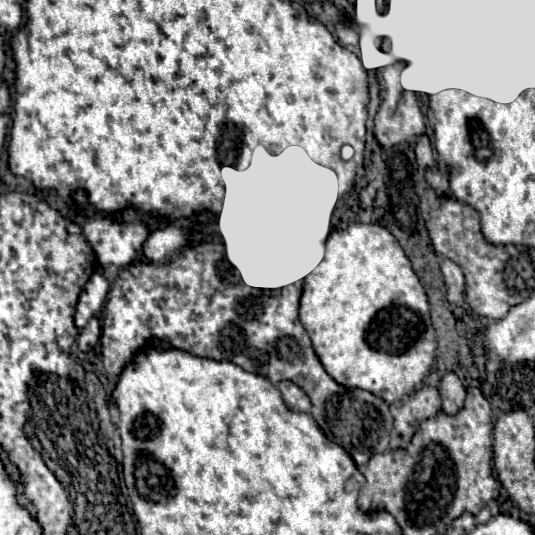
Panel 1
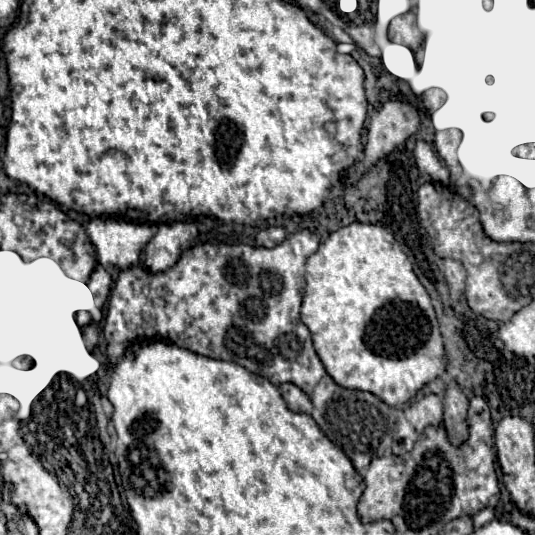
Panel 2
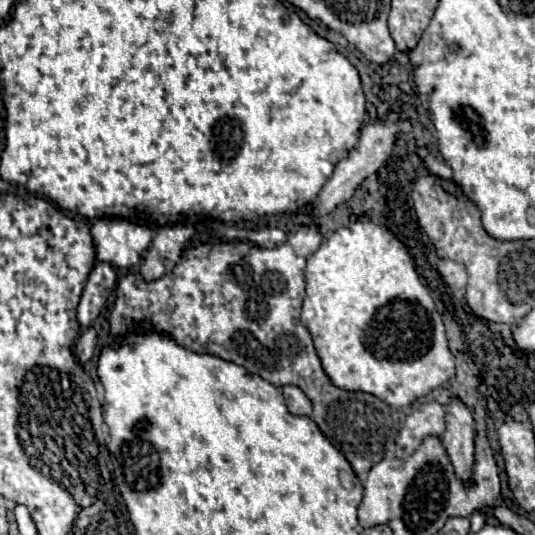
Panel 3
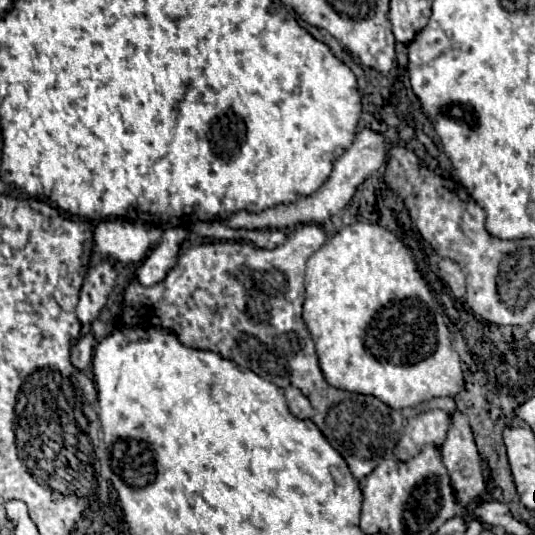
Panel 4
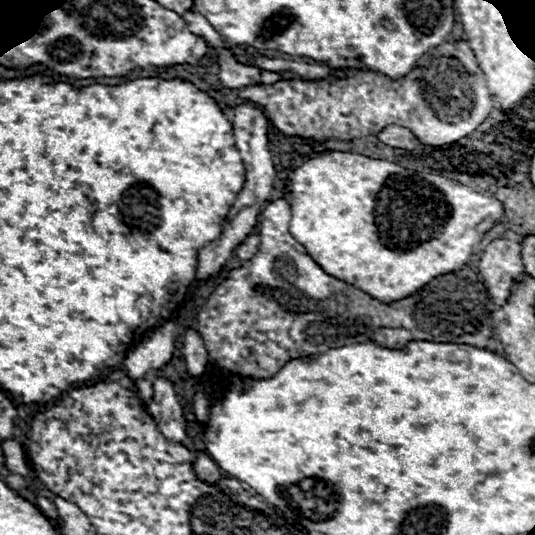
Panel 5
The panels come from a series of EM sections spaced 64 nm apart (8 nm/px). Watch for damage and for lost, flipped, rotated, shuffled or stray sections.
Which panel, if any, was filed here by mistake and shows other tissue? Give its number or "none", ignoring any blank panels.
none

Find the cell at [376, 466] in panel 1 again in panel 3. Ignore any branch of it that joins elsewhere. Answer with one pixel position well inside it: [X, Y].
[416, 496]

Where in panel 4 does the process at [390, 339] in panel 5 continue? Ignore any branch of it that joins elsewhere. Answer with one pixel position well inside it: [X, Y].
[300, 405]

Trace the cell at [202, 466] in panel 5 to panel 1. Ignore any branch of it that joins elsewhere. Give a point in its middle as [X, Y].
[89, 337]

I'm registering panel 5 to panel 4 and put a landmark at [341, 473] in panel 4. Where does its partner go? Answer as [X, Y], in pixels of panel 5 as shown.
[469, 352]

